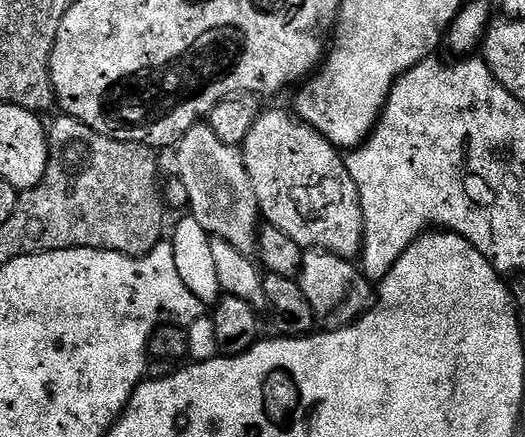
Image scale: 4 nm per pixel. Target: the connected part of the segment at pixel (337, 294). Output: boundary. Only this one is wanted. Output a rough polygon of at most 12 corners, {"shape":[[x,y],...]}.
{"shape":[[307,250],[298,276],[315,324],[340,329],[374,304],[355,260]]}

